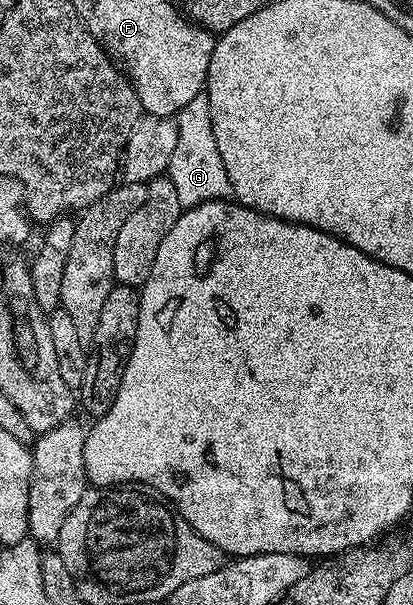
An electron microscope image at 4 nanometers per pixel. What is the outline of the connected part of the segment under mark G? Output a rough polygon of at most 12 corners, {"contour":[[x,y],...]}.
{"contour":[[205,92],[176,115],[166,174],[183,208],[225,202],[232,180]]}

